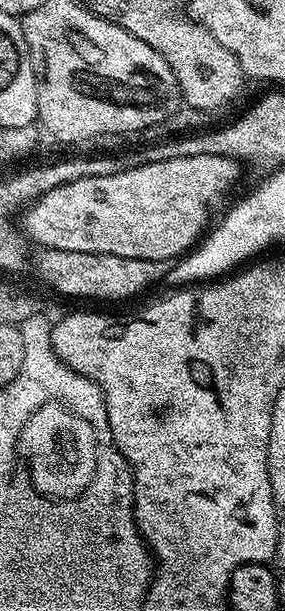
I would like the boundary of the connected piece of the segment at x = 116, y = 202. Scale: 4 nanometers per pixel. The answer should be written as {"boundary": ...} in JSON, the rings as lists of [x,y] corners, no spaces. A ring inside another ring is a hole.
{"boundary":[[[193,155],[191,158],[148,162],[122,169],[119,174],[78,179],[50,190],[34,201],[25,210],[27,213],[22,217],[22,229],[38,244],[36,246],[48,249],[98,252],[128,259],[178,259],[194,249],[211,228],[210,216],[214,212],[217,214],[227,204],[226,193],[232,192],[237,183],[238,169],[239,162],[233,157]]]}

